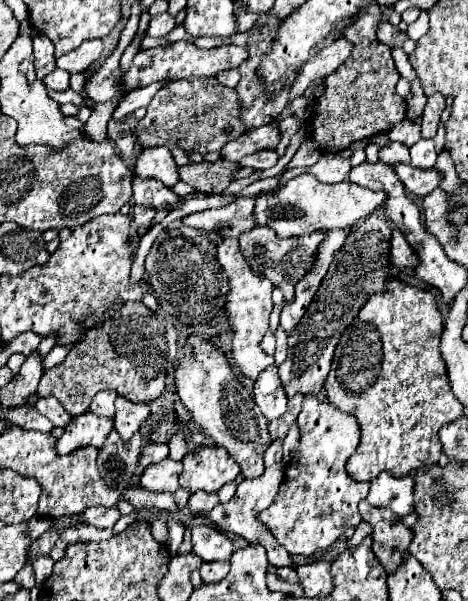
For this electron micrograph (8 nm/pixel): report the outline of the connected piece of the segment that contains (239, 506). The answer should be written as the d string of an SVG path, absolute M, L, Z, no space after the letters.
M271 442L271 446L265 450L265 472L259 476L259 478L253 478L253 480L243 480L235 492L235 496L225 502L225 504L219 504L215 506L211 512L203 515L204 517L211 518L213 524L217 524L221 530L229 530L241 538L245 538L249 544L261 544L265 550L267 550L267 556L269 556L269 562L277 568L281 566L289 566L289 568L295 568L295 562L291 558L291 554L281 548L277 544L277 540L273 538L273 534L269 534L269 530L257 520L257 514L265 508L269 508L279 492L279 486L281 486L281 480L283 480L283 452L281 452L281 442Z

